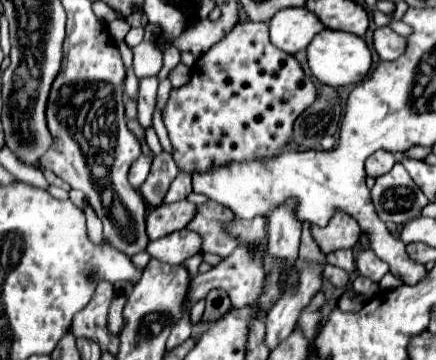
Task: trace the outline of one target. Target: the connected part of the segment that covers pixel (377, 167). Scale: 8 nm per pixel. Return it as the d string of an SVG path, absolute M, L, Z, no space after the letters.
M376 151L368 161L366 161L366 173L370 177L380 177L388 173L396 163L396 157L388 151Z

